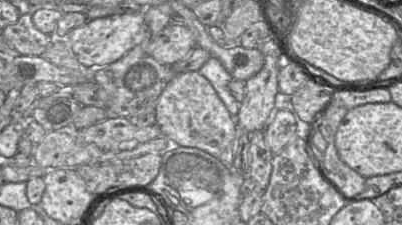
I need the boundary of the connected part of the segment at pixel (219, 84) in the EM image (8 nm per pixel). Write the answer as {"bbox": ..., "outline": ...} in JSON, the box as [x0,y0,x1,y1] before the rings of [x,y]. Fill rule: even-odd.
{"bbox":[199,57,240,118],"outline":[[[210,57],[199,69],[199,72],[211,82],[230,114],[236,118],[239,113],[240,103],[229,89],[229,83],[233,77],[222,63],[218,59]]]}

